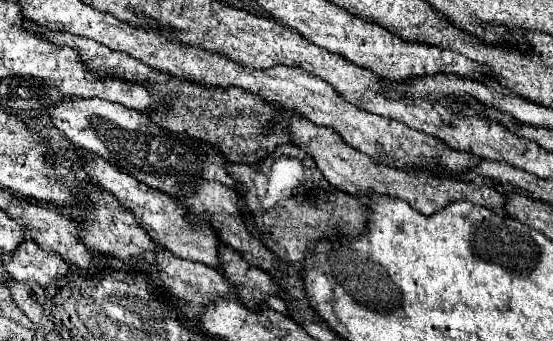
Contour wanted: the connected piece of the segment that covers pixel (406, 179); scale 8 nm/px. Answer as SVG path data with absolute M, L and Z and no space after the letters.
M281 118L279 128L285 128L291 134L291 140L295 146L303 148L307 154L311 154L317 162L317 168L323 172L323 176L335 186L341 188L347 194L353 196L371 196L371 194L381 194L381 196L391 196L391 198L399 198L405 200L411 208L415 208L417 212L429 216L435 214L437 210L445 208L451 202L459 202L459 200L469 200L477 206L483 208L491 208L495 210L503 210L505 208L505 198L495 192L495 188L483 184L483 182L465 182L465 180L455 180L455 178L441 178L441 176L433 176L429 172L407 172L407 170L399 170L389 166L387 162L381 160L373 160L371 156L351 148L333 128L325 128L325 126L317 126L309 120L303 118Z

